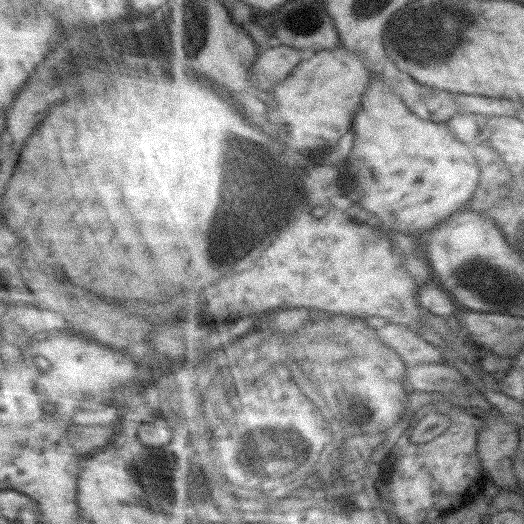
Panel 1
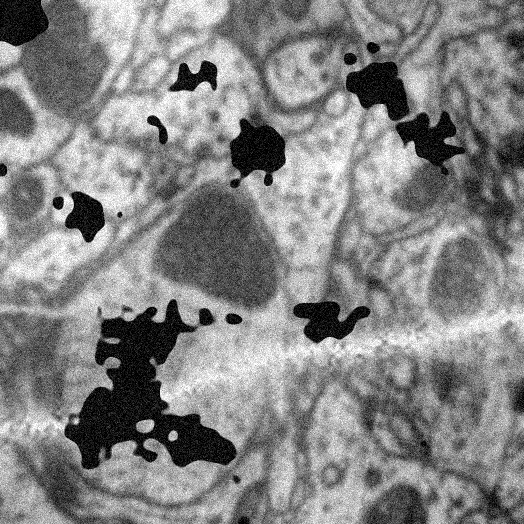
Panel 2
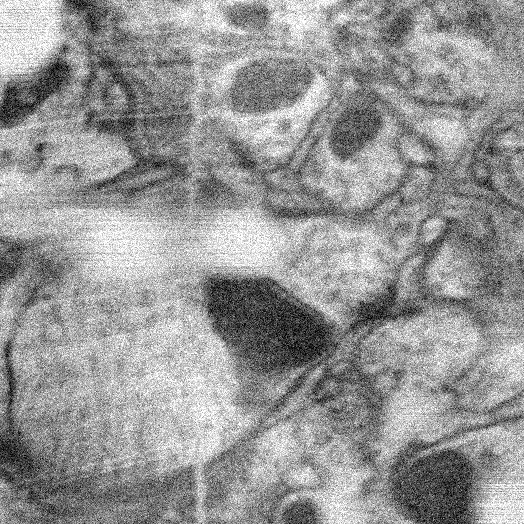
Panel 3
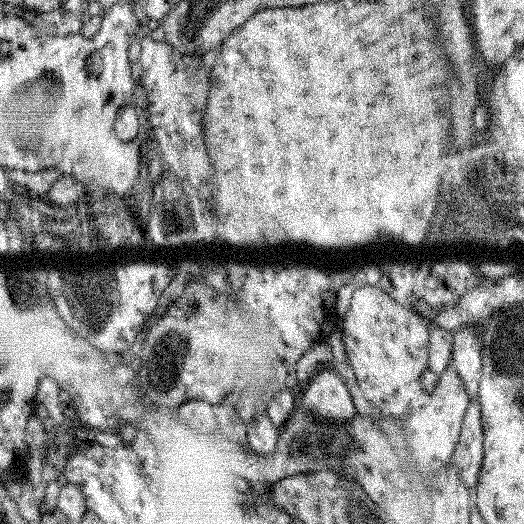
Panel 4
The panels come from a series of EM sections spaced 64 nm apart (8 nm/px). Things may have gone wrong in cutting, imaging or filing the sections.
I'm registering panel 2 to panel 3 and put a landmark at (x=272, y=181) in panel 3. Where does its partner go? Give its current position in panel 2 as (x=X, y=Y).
(x=361, y=260)

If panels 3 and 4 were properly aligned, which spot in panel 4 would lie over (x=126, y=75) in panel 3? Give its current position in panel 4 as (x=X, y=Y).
(x=41, y=206)

